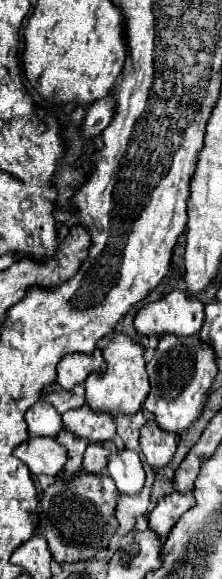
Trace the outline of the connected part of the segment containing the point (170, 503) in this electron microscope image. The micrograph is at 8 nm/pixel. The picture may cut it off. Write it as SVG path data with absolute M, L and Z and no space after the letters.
M172 492L158 500L156 508L150 512L150 528L156 530L160 536L166 536L172 526L180 520L180 516L196 504L194 494L180 494Z

